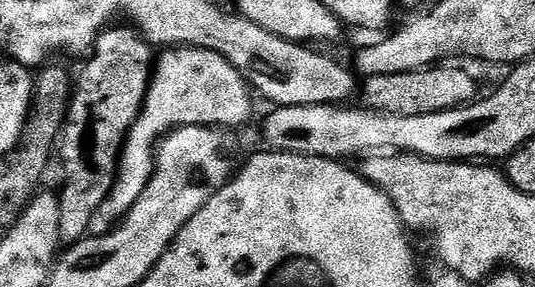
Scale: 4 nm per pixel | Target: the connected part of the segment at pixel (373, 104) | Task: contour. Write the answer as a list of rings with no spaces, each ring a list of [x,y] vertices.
[[[436,64],[430,68],[405,72],[404,74],[382,74],[370,76],[362,83],[362,105],[379,114],[396,114],[402,118],[422,114],[440,114],[455,110],[459,106],[470,106],[480,97],[479,82],[467,70],[451,64]]]

